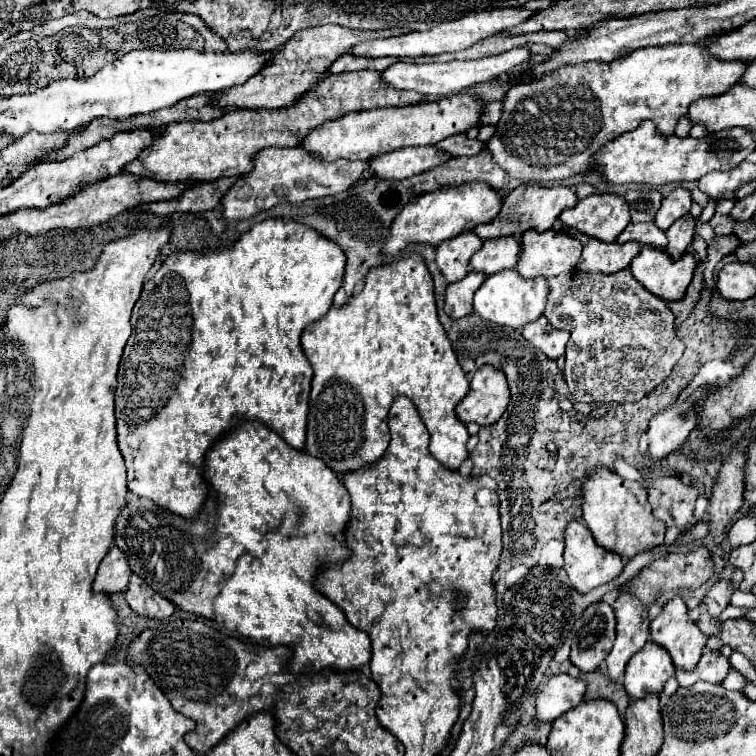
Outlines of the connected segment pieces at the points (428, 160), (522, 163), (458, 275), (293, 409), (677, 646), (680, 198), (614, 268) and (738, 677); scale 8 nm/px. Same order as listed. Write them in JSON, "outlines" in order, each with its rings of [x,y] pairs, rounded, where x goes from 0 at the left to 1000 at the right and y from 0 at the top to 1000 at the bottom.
{"outlines":[[[[552,193],[552,196],[536,196],[536,198],[522,198],[522,201],[496,206],[491,212],[491,225],[501,235],[533,238],[538,233],[565,228],[565,225],[591,214],[594,209],[597,209],[597,204],[591,206],[578,193]]],[[[914,58],[856,61],[856,63],[837,66],[837,71],[829,71],[829,74],[824,74],[824,77],[816,77],[816,79],[811,79],[808,85],[800,85],[800,82],[771,82],[771,85],[761,85],[761,87],[742,87],[742,90],[737,90],[737,93],[731,93],[731,95],[724,95],[716,106],[705,106],[705,108],[700,108],[700,111],[684,111],[684,114],[679,114],[679,116],[671,122],[671,127],[668,127],[668,132],[665,132],[665,138],[668,138],[665,153],[663,153],[663,159],[657,161],[657,175],[655,175],[655,180],[644,188],[644,196],[649,198],[655,214],[657,214],[673,233],[687,235],[687,238],[692,238],[692,241],[702,241],[702,238],[705,238],[705,241],[724,241],[724,238],[745,238],[745,235],[753,235],[753,233],[763,233],[763,230],[779,228],[779,220],[782,220],[782,214],[784,214],[784,204],[787,204],[792,196],[798,196],[798,193],[800,193],[803,188],[808,188],[808,185],[819,183],[821,177],[840,172],[851,159],[866,161],[869,169],[872,169],[872,175],[880,177],[880,180],[893,177],[893,167],[896,167],[898,156],[901,156],[903,151],[909,151],[911,140],[914,140],[919,132],[925,132],[925,130],[930,130],[930,127],[959,124],[967,114],[978,111],[978,103],[983,101],[983,93],[985,93],[985,90],[988,90],[985,82],[962,82],[962,79],[946,77],[943,71],[938,71],[935,61],[930,61],[930,58],[919,58],[919,61],[914,61]]],[[[612,307],[578,325],[578,352],[591,373],[602,373],[618,365],[620,341],[639,325],[639,317],[628,307]]],[[[353,288],[337,296],[329,307],[324,307],[308,328],[290,328],[290,331],[234,331],[221,339],[213,354],[205,360],[200,370],[189,376],[187,394],[181,397],[173,418],[176,442],[165,458],[160,484],[157,484],[157,511],[152,519],[152,548],[155,548],[155,579],[157,593],[168,614],[168,646],[171,651],[197,659],[213,672],[231,677],[242,685],[258,685],[263,669],[274,656],[274,640],[269,635],[269,603],[279,585],[290,582],[290,574],[298,574],[308,563],[313,563],[321,554],[345,556],[358,569],[364,569],[380,587],[393,595],[403,590],[403,569],[406,569],[406,550],[409,545],[409,513],[414,489],[398,463],[398,439],[406,429],[422,423],[433,415],[440,405],[440,392],[454,373],[454,354],[456,354],[456,336],[443,325],[443,320],[433,320],[425,310],[417,310],[409,299],[396,299],[396,294],[374,294],[372,288]]],[[[901,788],[885,794],[874,812],[861,820],[861,847],[874,852],[903,886],[917,886],[935,852],[935,841],[911,817],[911,807]]],[[[893,249],[885,259],[877,262],[877,270],[869,280],[866,296],[874,304],[882,304],[893,291],[906,286],[914,278],[914,257],[906,249]]],[[[745,299],[745,304],[771,323],[771,336],[766,341],[763,354],[769,360],[798,360],[811,362],[835,349],[835,344],[845,336],[848,323],[845,320],[829,320],[829,323],[803,323],[792,320],[787,315],[776,315],[776,310],[766,310],[766,304],[755,304]]],[[[967,880],[966,889],[954,906],[962,913],[979,914],[985,901],[987,897]]]]}

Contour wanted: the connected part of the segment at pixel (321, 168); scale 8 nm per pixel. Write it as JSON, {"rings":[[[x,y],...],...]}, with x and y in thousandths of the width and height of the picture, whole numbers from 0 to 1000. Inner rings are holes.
{"rings":[[[351,196],[337,206],[337,222],[324,230],[311,246],[300,254],[292,272],[300,291],[324,291],[340,280],[356,278],[372,267],[401,267],[409,262],[438,259],[467,246],[480,228],[488,222],[483,212],[443,212],[430,214],[422,206],[411,206],[401,196]]]}

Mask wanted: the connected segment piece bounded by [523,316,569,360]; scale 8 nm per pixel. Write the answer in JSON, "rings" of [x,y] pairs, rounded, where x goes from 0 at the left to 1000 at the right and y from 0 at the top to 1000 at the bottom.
{"rings":[[[721,418],[697,429],[692,434],[692,444],[702,458],[721,466],[729,476],[747,468],[747,458],[750,458],[750,450],[753,450],[750,437],[731,434]]]}

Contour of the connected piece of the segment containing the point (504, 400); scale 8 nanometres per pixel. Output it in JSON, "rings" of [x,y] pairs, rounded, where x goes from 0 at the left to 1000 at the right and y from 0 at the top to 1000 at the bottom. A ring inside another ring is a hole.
{"rings":[[[636,484],[620,508],[618,524],[602,537],[610,558],[631,558],[634,563],[655,561],[673,534],[673,511],[663,489]]]}

